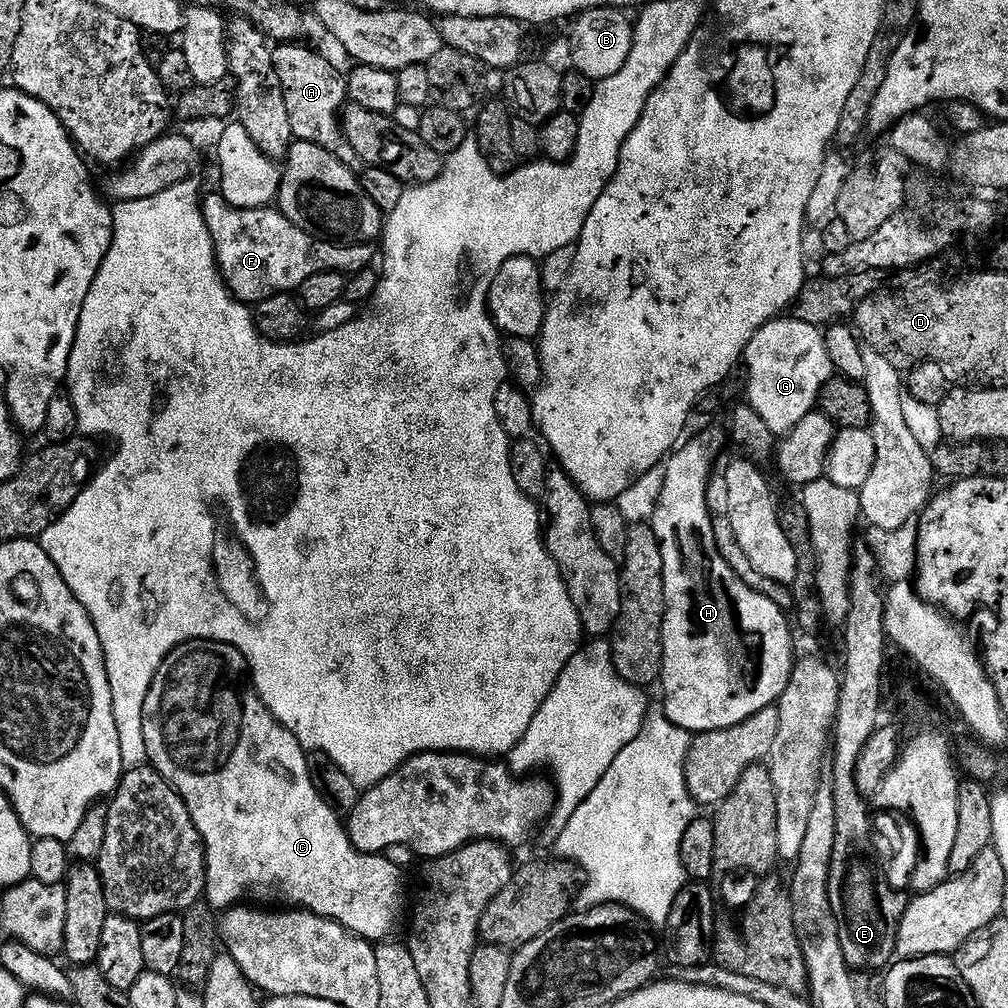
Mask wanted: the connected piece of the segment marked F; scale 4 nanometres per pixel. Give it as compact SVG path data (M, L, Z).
M216 194L216 196L205 195L202 200L202 211L204 214L204 221L206 226L210 230L212 235L212 241L214 242L214 250L216 251L216 264L220 267L220 275L224 278L224 285L228 288L228 291L240 301L241 304L249 306L255 306L260 301L270 298L271 296L278 296L281 294L292 294L300 289L302 282L306 282L306 278L310 278L314 274L319 272L343 272L345 274L351 274L354 272L361 272L362 269L369 267L373 263L372 259L377 259L378 252L372 244L354 244L349 243L347 246L341 246L339 243L331 240L321 240L318 236L311 236L309 232L303 232L298 226L294 226L294 222L290 222L284 216L284 213L277 210L275 207L269 206L267 208L236 208L229 201L225 200L223 195Z

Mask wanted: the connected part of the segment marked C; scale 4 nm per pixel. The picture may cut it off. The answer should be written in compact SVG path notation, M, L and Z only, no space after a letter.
M188 640L180 644L162 662L144 703L144 737L148 751L148 764L163 774L165 780L179 792L184 805L190 810L190 818L200 831L204 840L204 855L208 861L204 896L206 903L217 910L227 910L243 905L245 902L264 902L260 900L277 900L277 905L291 906L296 910L313 912L325 916L328 920L336 920L349 932L369 942L384 942L389 939L392 927L396 924L396 911L400 908L400 876L401 869L389 862L387 855L359 852L347 834L341 817L316 793L314 782L308 773L308 756L306 749L270 714L270 710L256 693L250 679L250 669L246 658L234 646L223 644L217 640Z

